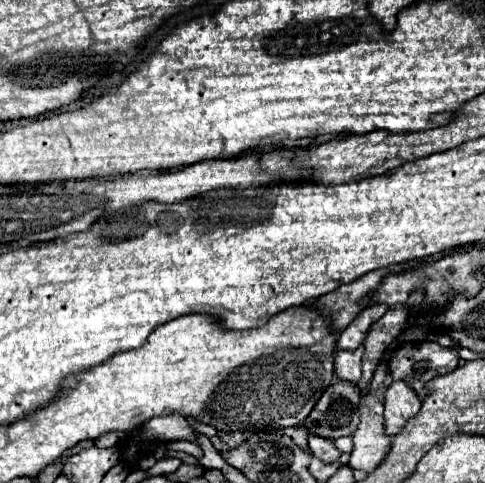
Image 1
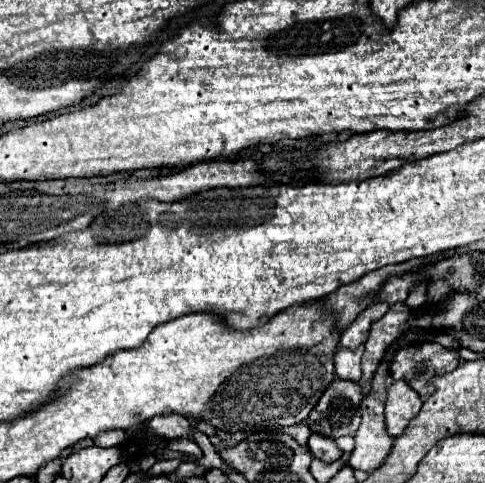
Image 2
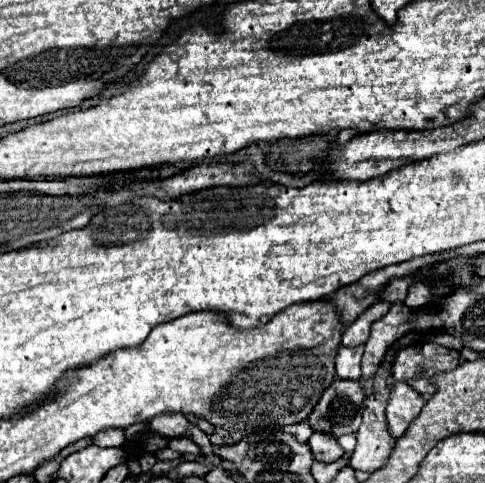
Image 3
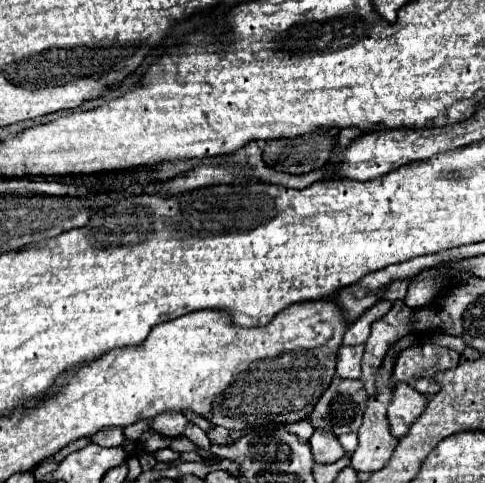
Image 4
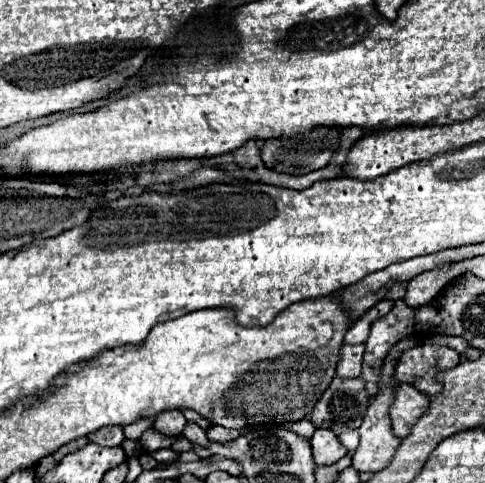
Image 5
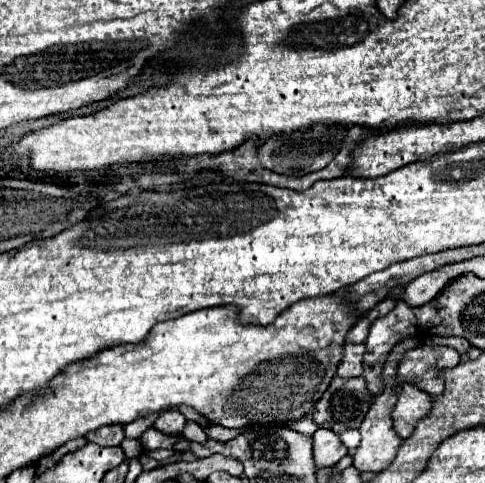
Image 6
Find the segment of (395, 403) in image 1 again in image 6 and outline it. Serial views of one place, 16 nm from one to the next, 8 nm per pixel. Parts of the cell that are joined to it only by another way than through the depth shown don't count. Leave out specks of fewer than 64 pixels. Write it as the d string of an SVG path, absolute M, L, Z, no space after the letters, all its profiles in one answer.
M404 384L402 390L398 392L398 402L392 412L394 420L394 430L398 432L400 438L408 438L414 430L416 424L428 416L432 410L432 396L424 390L420 390L416 384Z

